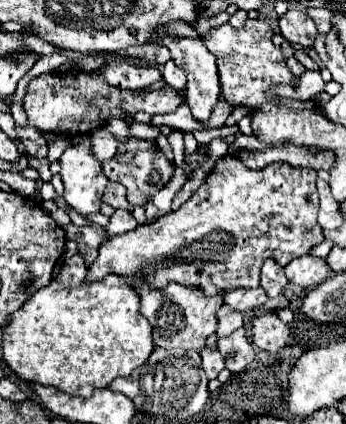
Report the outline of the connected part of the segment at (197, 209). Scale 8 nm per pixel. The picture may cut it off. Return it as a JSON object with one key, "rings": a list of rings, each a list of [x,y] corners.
{"rings":[[[226,155],[216,163],[206,183],[178,211],[166,213],[152,223],[104,241],[100,245],[98,259],[88,267],[86,279],[96,281],[114,273],[122,275],[136,289],[140,287],[140,277],[144,277],[158,289],[174,281],[182,285],[198,285],[206,291],[206,295],[214,295],[236,287],[258,287],[260,269],[268,257],[288,265],[292,259],[310,253],[310,249],[322,241],[324,235],[322,227],[318,227],[318,191],[314,169],[292,167],[284,161],[276,161],[254,171],[246,169],[238,157]]]}

